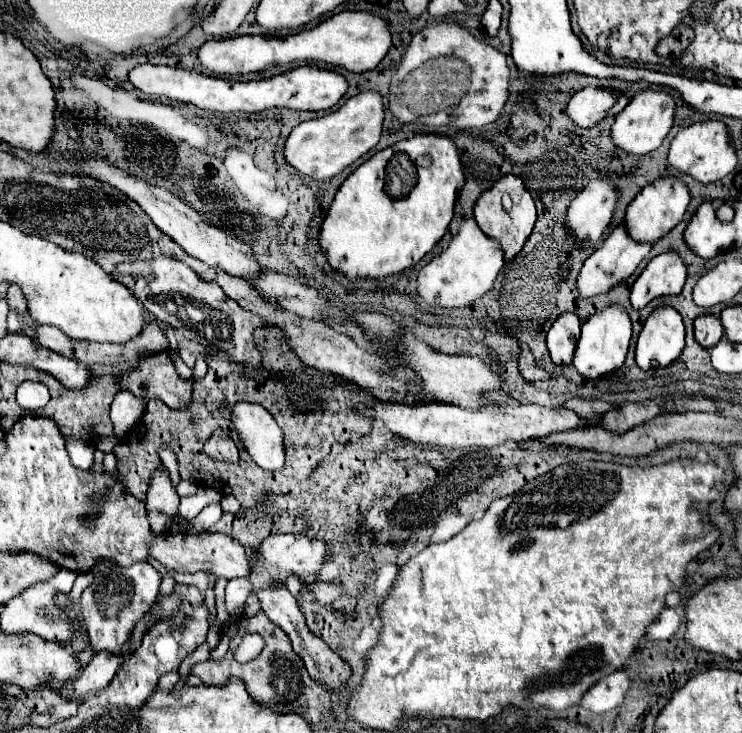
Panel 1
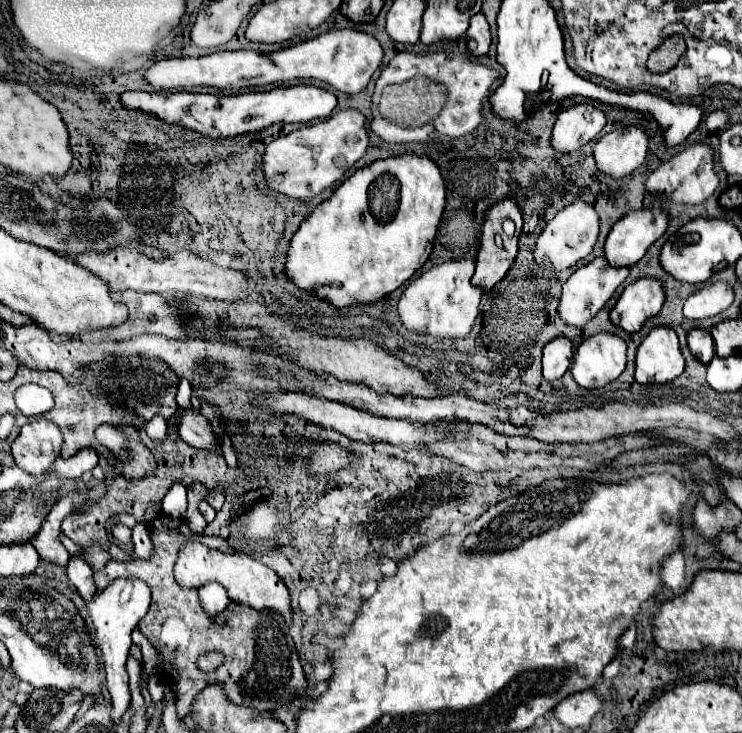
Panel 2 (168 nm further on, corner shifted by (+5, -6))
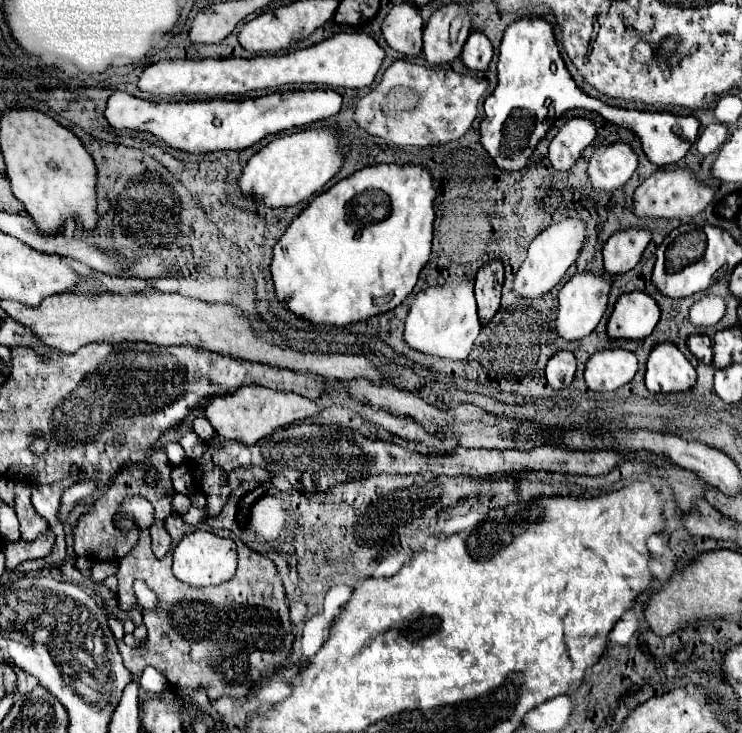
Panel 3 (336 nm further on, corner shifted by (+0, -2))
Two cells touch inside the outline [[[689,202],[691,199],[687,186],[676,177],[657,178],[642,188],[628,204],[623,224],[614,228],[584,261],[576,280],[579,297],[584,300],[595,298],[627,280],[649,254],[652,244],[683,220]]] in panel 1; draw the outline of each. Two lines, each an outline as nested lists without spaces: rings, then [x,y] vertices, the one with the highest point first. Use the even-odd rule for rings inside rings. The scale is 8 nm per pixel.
[[[676,177],[657,178],[642,188],[634,200],[630,201],[625,211],[623,225],[632,240],[652,245],[683,220],[689,202],[691,202],[689,190],[680,179]]]
[[[623,224],[614,228],[609,236],[601,241],[599,246],[596,246],[596,251],[584,261],[576,280],[579,297],[584,300],[595,298],[610,291],[611,288],[615,288],[622,281],[627,280],[634,270],[638,268],[640,262],[646,258],[651,248],[652,245],[649,243],[639,243],[632,240]]]

